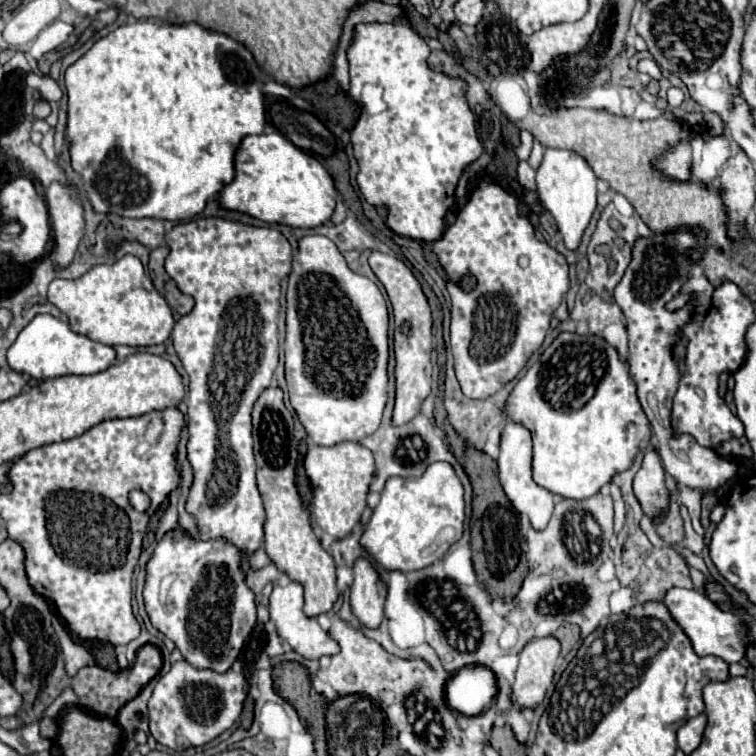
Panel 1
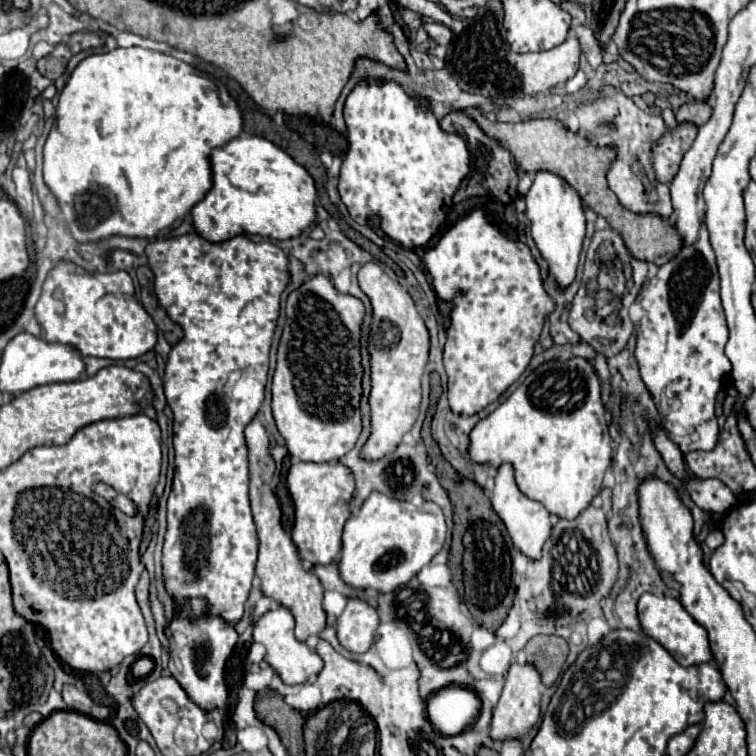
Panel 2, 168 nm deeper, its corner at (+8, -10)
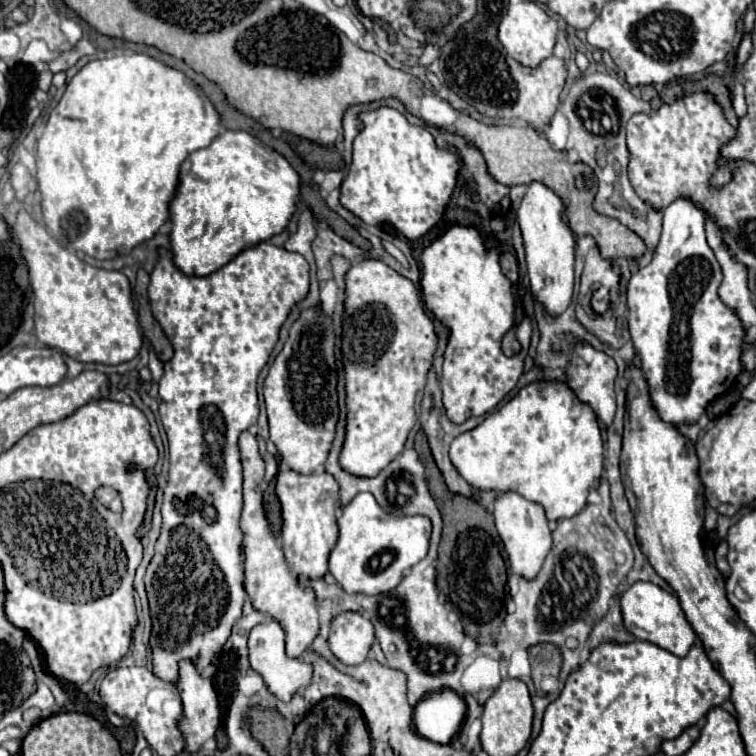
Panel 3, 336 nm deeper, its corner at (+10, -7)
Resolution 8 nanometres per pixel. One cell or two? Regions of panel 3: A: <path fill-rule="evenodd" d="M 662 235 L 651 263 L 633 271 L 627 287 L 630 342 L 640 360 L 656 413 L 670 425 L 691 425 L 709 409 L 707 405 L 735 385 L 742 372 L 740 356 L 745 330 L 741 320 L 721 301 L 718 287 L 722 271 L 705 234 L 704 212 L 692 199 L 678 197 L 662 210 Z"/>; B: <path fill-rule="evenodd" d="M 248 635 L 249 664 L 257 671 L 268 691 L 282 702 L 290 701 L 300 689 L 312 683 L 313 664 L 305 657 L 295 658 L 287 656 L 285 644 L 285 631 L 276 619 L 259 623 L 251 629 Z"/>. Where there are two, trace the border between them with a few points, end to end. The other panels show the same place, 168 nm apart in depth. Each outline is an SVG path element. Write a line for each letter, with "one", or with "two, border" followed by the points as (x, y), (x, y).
A: one
B: one

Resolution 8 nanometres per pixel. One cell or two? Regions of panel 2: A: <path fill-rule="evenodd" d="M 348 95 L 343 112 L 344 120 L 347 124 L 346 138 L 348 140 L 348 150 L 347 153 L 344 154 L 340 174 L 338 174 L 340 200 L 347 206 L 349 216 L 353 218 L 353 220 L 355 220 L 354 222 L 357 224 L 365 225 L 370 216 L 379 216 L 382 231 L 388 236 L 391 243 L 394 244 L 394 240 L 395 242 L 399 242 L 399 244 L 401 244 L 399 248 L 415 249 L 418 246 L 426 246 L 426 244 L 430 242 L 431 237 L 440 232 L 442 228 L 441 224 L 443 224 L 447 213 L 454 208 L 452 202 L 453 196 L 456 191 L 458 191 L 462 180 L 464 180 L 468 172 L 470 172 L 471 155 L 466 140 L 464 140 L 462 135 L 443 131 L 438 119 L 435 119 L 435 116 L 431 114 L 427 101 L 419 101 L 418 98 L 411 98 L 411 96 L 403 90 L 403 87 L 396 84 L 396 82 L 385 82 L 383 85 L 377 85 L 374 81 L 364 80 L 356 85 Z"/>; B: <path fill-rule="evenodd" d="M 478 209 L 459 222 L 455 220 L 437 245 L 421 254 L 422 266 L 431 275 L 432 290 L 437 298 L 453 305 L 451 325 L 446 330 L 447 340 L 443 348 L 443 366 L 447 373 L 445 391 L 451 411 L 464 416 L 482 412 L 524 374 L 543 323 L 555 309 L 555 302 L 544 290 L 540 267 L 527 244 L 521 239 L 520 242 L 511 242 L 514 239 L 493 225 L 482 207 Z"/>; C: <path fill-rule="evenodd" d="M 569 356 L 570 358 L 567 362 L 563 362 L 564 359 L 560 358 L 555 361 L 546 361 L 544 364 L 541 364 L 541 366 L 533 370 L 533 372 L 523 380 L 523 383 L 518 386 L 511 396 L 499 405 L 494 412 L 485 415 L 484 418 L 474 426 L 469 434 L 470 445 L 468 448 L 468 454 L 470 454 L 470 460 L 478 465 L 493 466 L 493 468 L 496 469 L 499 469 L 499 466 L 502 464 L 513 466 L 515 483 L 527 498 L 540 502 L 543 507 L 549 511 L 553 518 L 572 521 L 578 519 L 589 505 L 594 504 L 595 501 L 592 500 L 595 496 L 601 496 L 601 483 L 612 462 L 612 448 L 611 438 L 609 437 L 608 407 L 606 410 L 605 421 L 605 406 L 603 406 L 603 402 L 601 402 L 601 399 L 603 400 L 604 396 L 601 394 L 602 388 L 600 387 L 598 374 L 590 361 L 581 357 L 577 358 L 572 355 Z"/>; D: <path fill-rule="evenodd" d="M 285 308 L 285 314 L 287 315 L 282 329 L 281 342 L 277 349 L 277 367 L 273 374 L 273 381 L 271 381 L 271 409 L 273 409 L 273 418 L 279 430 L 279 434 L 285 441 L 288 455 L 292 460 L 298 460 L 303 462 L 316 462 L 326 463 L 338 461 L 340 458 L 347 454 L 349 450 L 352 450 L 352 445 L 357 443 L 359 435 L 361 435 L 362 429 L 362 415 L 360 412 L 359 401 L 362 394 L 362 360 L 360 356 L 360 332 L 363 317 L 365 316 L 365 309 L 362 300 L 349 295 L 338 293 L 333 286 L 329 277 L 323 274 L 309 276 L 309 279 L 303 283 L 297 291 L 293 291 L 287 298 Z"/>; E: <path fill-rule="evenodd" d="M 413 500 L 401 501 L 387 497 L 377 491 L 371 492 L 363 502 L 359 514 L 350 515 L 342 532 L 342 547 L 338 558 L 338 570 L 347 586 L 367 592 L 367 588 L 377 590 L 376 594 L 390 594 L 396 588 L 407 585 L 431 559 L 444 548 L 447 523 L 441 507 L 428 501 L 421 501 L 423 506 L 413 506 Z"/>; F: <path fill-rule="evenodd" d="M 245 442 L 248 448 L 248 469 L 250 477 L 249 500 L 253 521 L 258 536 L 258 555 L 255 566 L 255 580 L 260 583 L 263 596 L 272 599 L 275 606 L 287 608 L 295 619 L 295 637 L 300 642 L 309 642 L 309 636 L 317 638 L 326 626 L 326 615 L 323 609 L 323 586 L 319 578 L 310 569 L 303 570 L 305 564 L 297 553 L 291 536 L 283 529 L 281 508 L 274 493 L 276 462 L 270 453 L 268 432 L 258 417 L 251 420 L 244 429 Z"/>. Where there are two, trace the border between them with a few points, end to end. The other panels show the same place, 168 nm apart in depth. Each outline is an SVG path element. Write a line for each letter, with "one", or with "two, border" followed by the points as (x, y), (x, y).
A: one
B: one
C: one
D: one
E: one
F: one

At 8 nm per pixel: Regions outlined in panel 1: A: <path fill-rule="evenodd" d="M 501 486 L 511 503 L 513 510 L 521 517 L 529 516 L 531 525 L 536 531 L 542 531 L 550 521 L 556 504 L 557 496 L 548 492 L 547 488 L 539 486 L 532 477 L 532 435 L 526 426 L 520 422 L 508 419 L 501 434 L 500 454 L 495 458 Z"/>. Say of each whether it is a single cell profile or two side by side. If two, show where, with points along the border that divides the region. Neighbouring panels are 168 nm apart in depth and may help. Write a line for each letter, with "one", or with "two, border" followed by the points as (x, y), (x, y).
A: one

